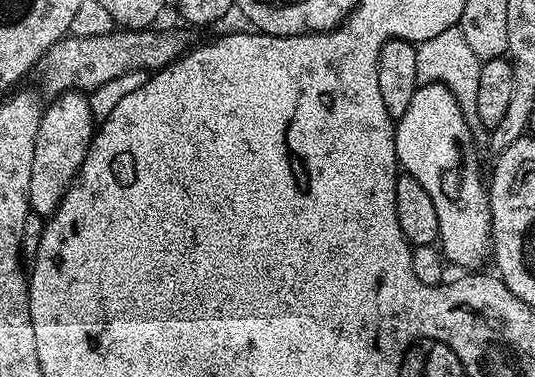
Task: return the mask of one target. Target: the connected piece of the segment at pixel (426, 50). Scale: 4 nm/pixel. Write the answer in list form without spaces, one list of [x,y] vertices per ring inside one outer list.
[[[461,26],[449,27],[444,29],[443,33],[427,38],[416,45],[416,51],[416,73],[419,84],[442,83],[449,88],[456,97],[470,130],[474,133],[475,143],[483,144],[487,140],[488,131],[483,127],[477,112],[477,94],[480,89],[480,69],[483,62],[476,57],[476,53],[468,44]]]

